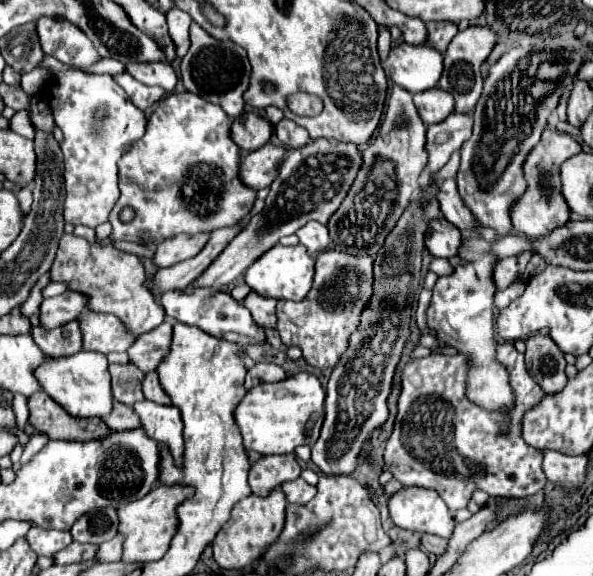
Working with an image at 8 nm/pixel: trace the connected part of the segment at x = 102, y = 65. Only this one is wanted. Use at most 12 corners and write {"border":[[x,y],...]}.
{"border":[[102,58],[98,66],[86,68],[96,74],[122,74],[126,66],[112,58]]}

